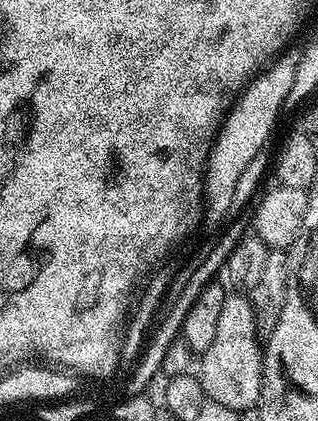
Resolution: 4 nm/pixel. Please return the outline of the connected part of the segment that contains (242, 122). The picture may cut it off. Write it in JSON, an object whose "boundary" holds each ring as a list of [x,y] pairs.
{"boundary":[[[290,50],[283,51],[238,97],[222,127],[218,129],[204,173],[205,223],[218,224],[229,214],[230,207],[234,204],[234,195],[238,192],[238,183],[241,182],[246,167],[257,158],[258,151],[265,146],[266,139],[278,120],[278,111],[283,111],[285,96],[292,89],[293,72],[297,62],[298,56],[294,52],[292,54]]]}

